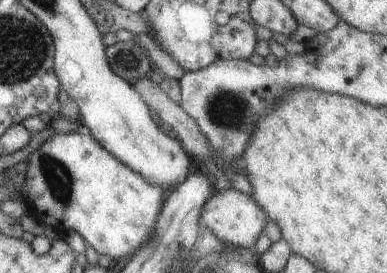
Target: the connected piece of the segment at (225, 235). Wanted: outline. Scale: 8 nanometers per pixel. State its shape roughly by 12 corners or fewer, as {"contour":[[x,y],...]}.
{"contour":[[239,190],[215,191],[199,224],[221,242],[253,248],[268,215]]}

